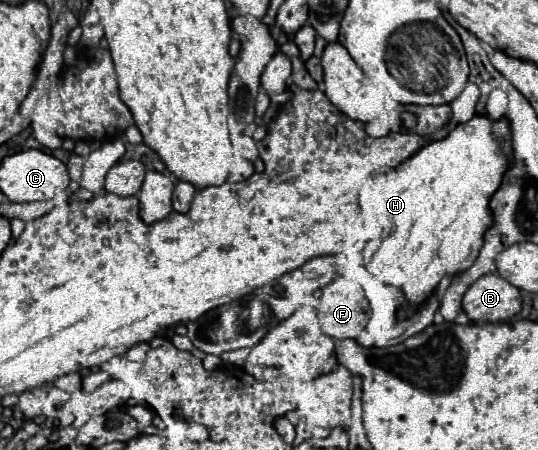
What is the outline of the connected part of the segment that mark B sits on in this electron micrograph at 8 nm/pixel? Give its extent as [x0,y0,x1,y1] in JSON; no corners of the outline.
[463,274,521,321]

